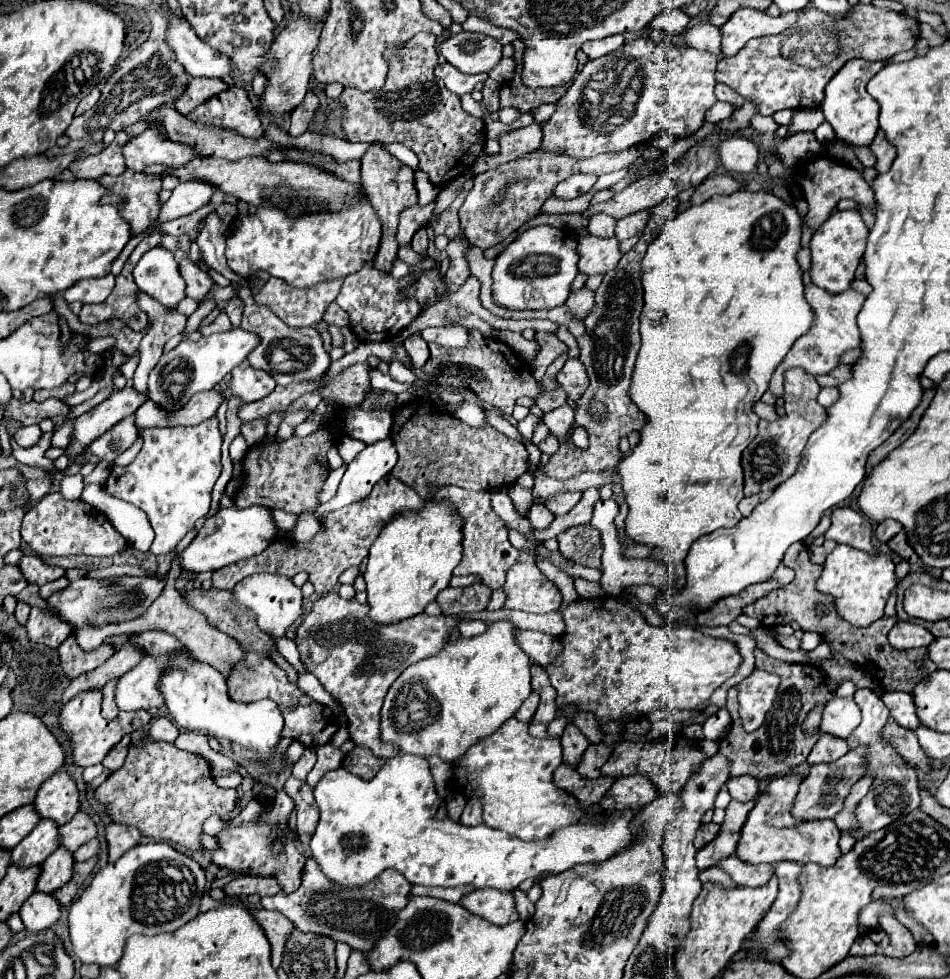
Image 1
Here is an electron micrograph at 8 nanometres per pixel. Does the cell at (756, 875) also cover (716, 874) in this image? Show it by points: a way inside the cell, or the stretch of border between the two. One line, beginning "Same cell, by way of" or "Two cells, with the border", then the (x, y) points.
Two cells, with the border (716, 866), (721, 868), (721, 870), (723, 870), (724, 873), (727, 873), (730, 876), (730, 879), (733, 880), (733, 882), (735, 882), (736, 885)

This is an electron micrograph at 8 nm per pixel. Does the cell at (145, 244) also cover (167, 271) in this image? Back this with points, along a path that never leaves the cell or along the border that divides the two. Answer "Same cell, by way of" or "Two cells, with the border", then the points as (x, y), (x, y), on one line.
Two cells, with the border (138, 291), (134, 276), (132, 275), (133, 270), (147, 250), (161, 245)

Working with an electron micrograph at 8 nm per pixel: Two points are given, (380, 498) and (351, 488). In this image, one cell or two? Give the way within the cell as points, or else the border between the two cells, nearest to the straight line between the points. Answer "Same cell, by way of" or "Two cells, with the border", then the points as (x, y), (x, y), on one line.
Two cells, with the border (321, 522), (325, 521), (325, 518), (331, 512), (343, 506), (367, 500), (371, 495), (373, 486), (379, 480), (390, 476)

